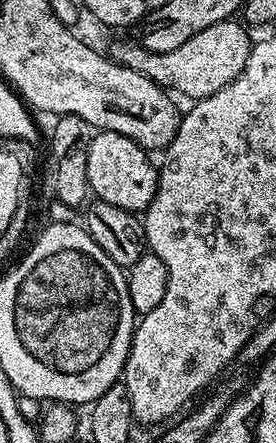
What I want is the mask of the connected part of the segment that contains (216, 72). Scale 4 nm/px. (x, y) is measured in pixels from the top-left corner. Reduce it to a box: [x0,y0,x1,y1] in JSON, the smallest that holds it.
[110,18,254,101]

